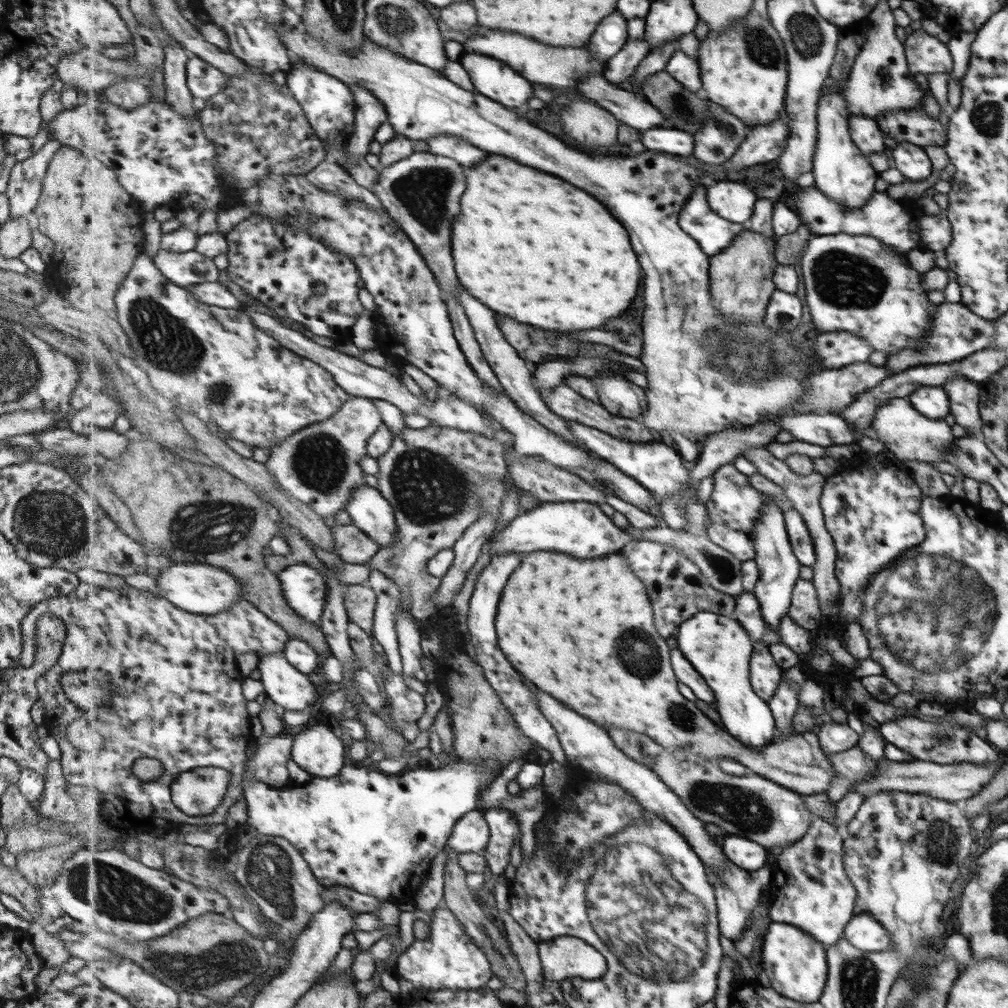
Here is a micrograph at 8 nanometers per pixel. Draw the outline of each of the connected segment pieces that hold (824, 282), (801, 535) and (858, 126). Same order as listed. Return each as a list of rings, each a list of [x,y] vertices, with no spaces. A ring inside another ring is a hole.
[[[826,234],[815,236],[802,250],[801,278],[804,282],[805,306],[809,309],[811,322],[820,333],[842,330],[860,336],[873,352],[883,352],[887,357],[904,348],[922,350],[918,341],[928,332],[927,317],[935,311],[935,305],[927,299],[927,290],[922,287],[922,274],[915,271],[904,256],[887,250],[881,242],[867,236],[849,234]]]
[[[793,508],[785,510],[783,515],[784,527],[792,553],[800,565],[811,566],[814,561],[813,545],[804,520]]]
[[[866,116],[848,117],[850,138],[863,155],[869,156],[872,152],[884,151],[883,138],[878,124],[873,118]]]

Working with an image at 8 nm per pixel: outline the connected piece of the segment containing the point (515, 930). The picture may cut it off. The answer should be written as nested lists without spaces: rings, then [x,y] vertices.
[[[498,908],[498,917],[503,923],[507,940],[518,958],[529,982],[541,984],[544,981],[544,968],[540,959],[540,943],[533,940],[528,932],[509,913]]]

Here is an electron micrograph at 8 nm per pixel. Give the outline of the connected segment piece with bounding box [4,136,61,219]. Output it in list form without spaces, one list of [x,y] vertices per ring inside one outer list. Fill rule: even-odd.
[[[48,136],[43,146],[33,155],[25,160],[16,161],[11,167],[4,193],[9,201],[9,217],[11,219],[32,214],[39,198],[48,160],[60,146],[60,142]]]

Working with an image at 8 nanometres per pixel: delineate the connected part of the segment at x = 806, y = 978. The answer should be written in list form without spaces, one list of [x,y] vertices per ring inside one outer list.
[[[771,921],[761,942],[759,968],[765,972],[770,987],[795,1002],[818,1002],[825,988],[825,955],[821,943],[807,932],[785,922]]]

